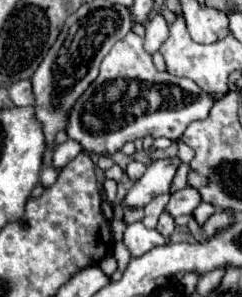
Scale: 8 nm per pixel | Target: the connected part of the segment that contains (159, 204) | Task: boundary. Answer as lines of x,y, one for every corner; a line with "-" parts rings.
161,194
157,198
153,198
147,206
145,206
145,218
143,218
143,224
147,228
155,228
157,226
157,220
165,208
165,204
169,202
169,194

